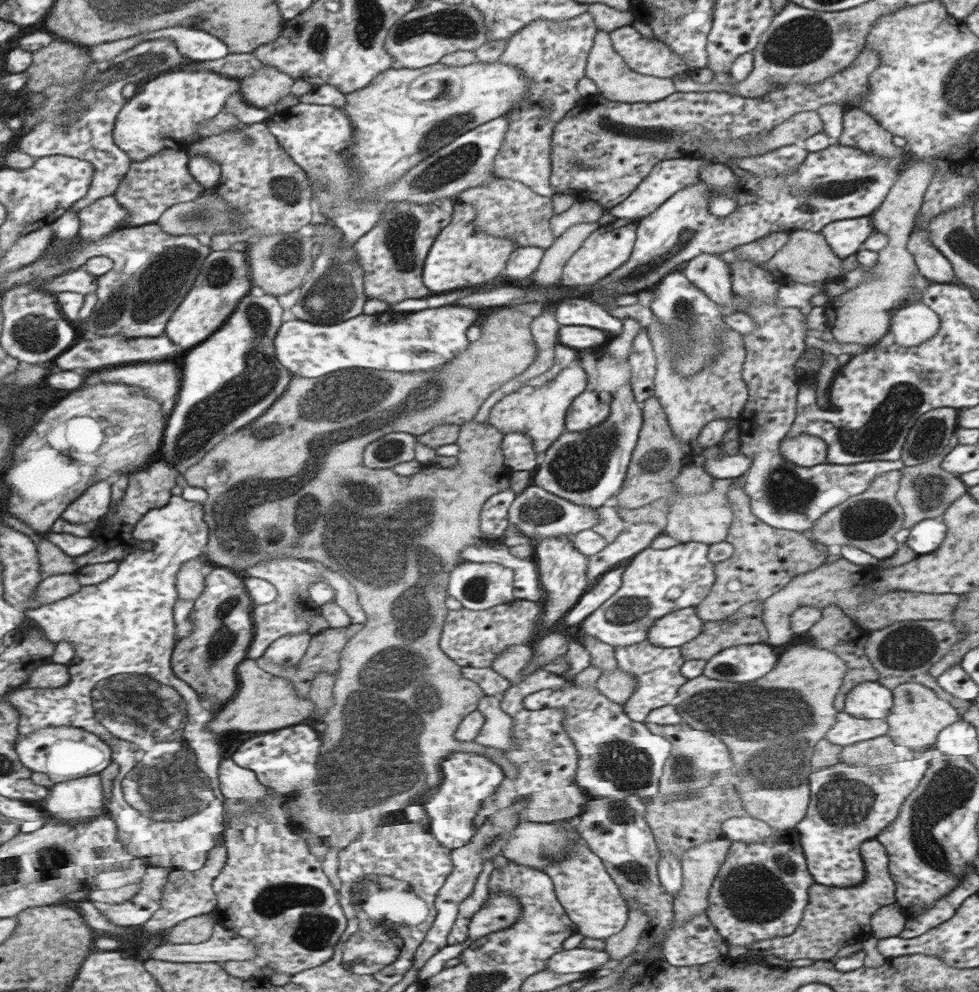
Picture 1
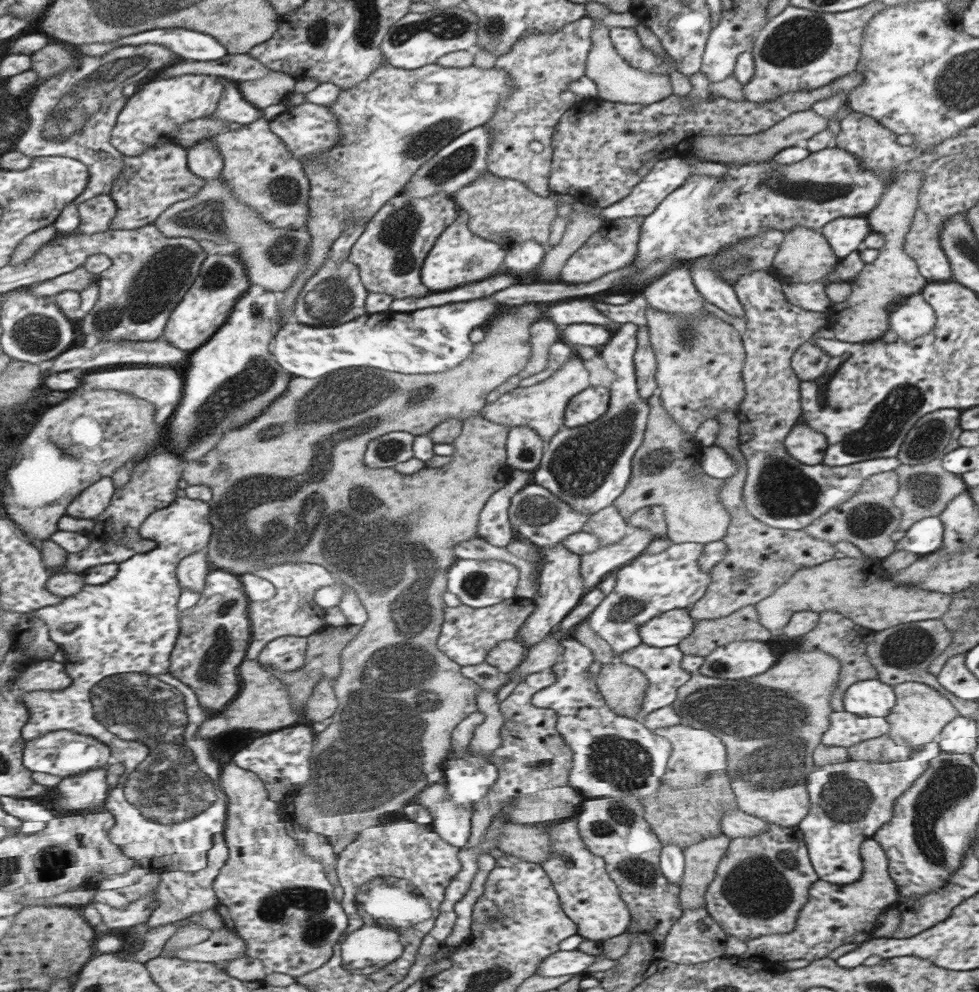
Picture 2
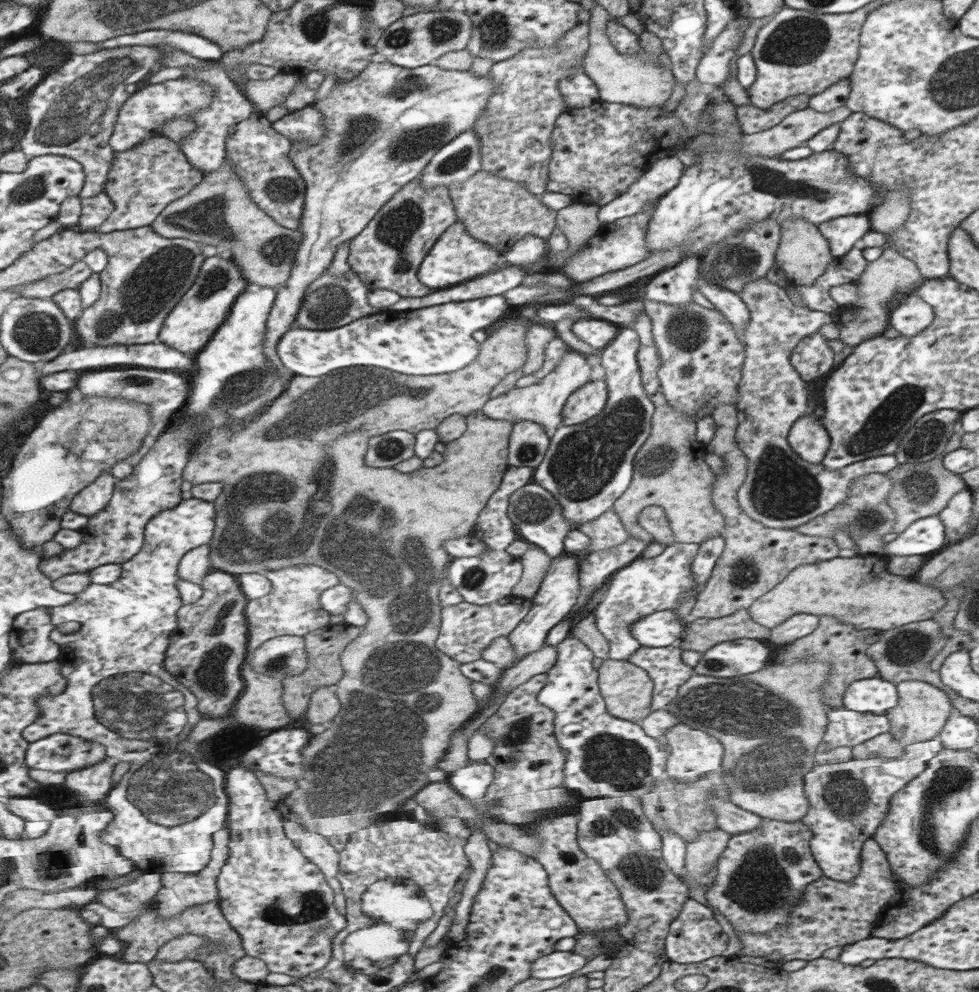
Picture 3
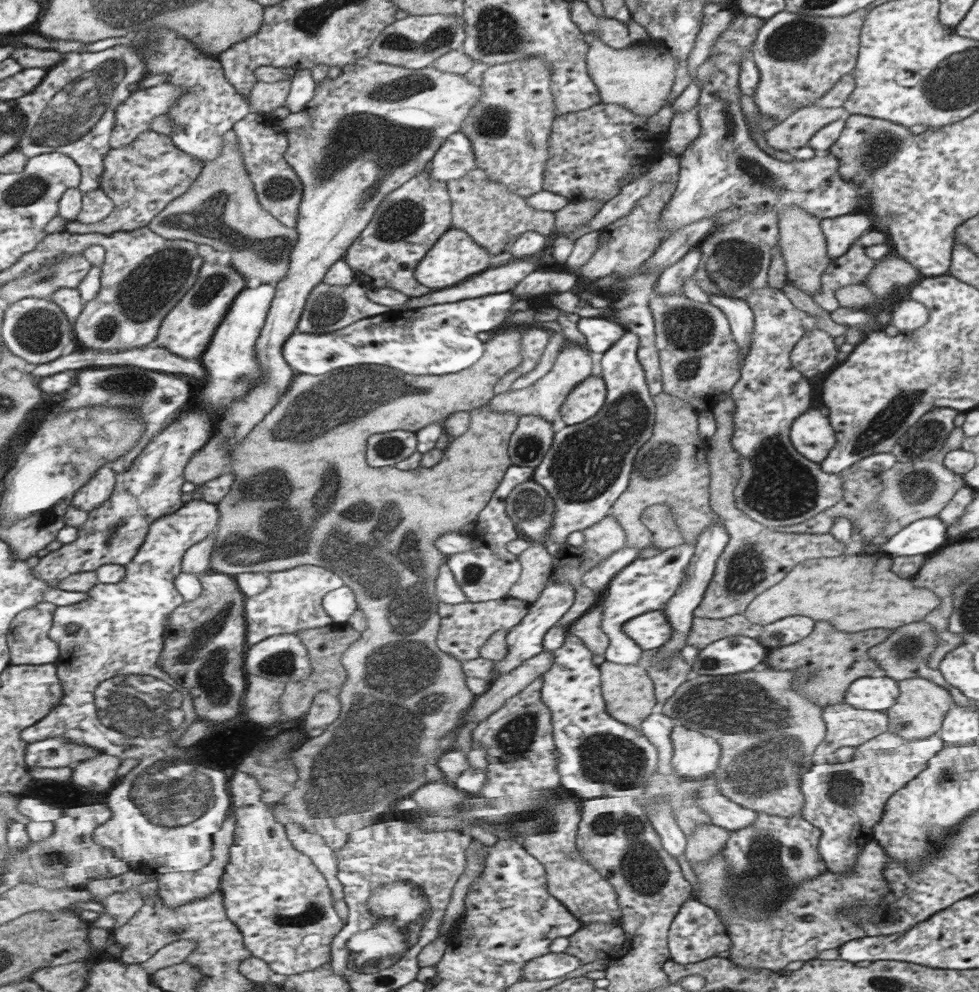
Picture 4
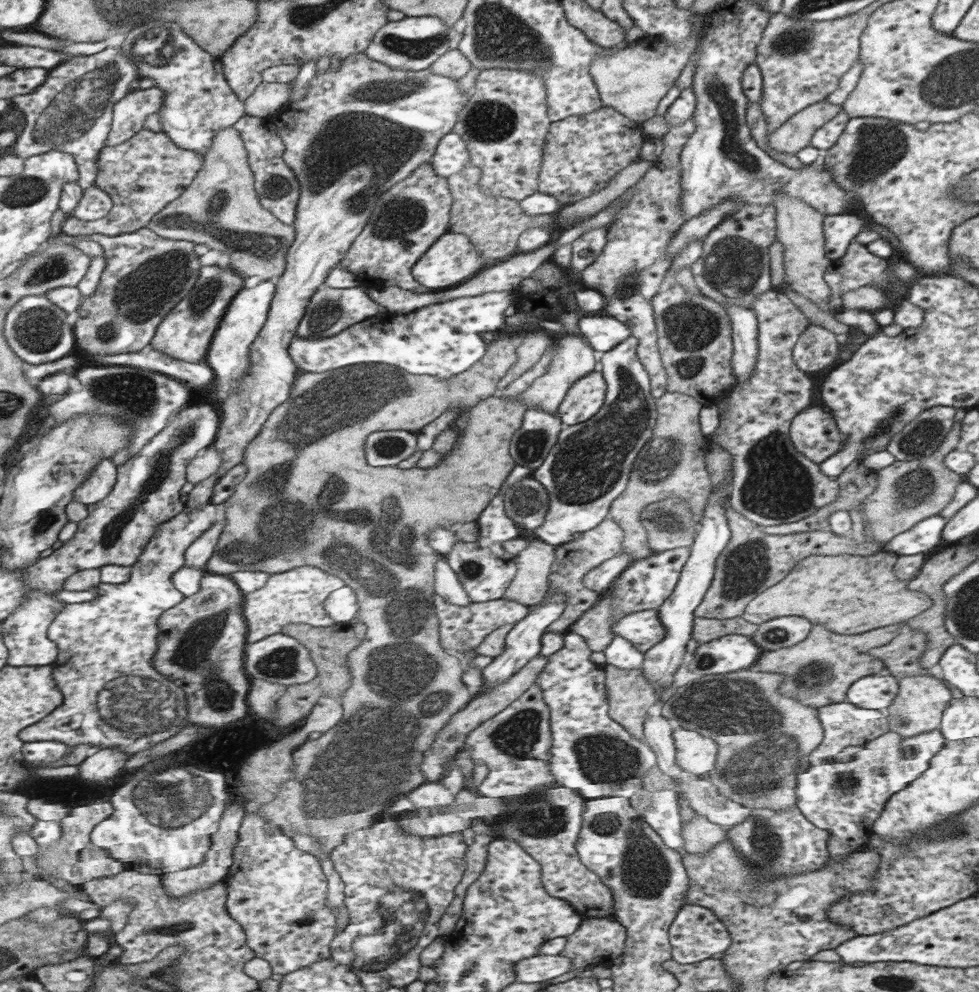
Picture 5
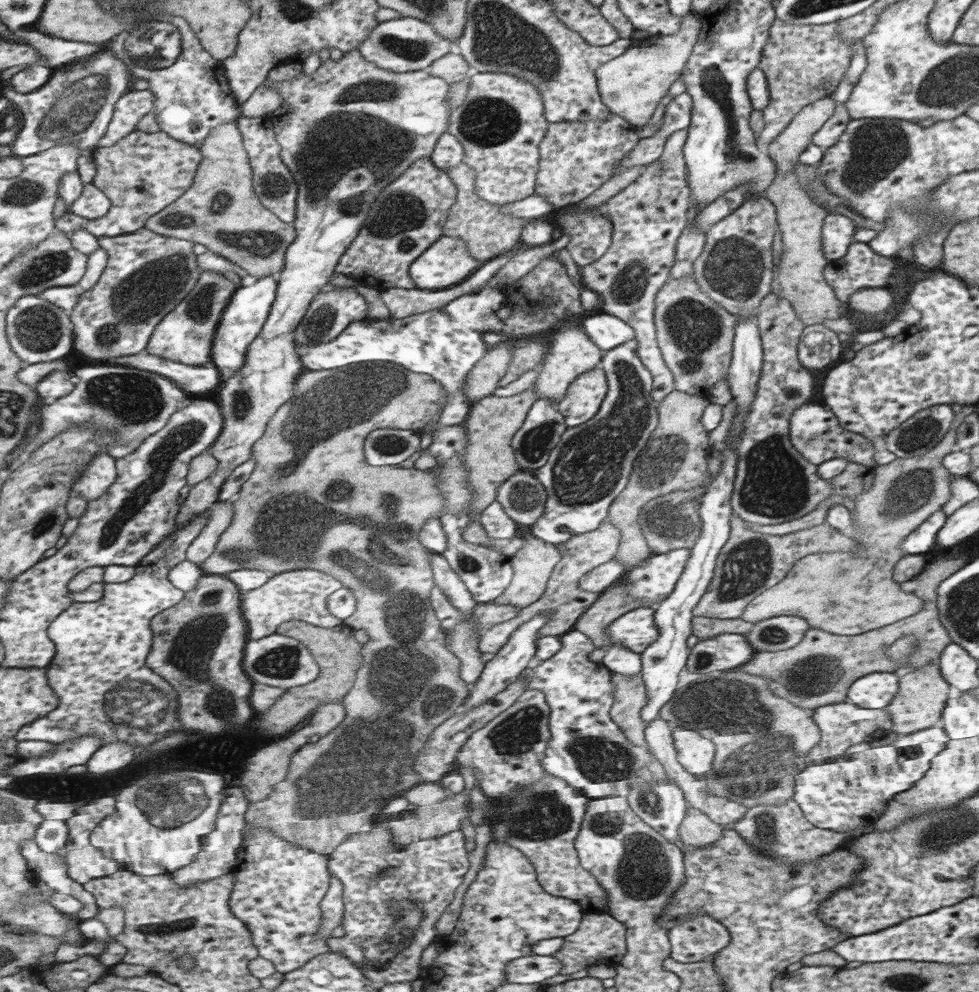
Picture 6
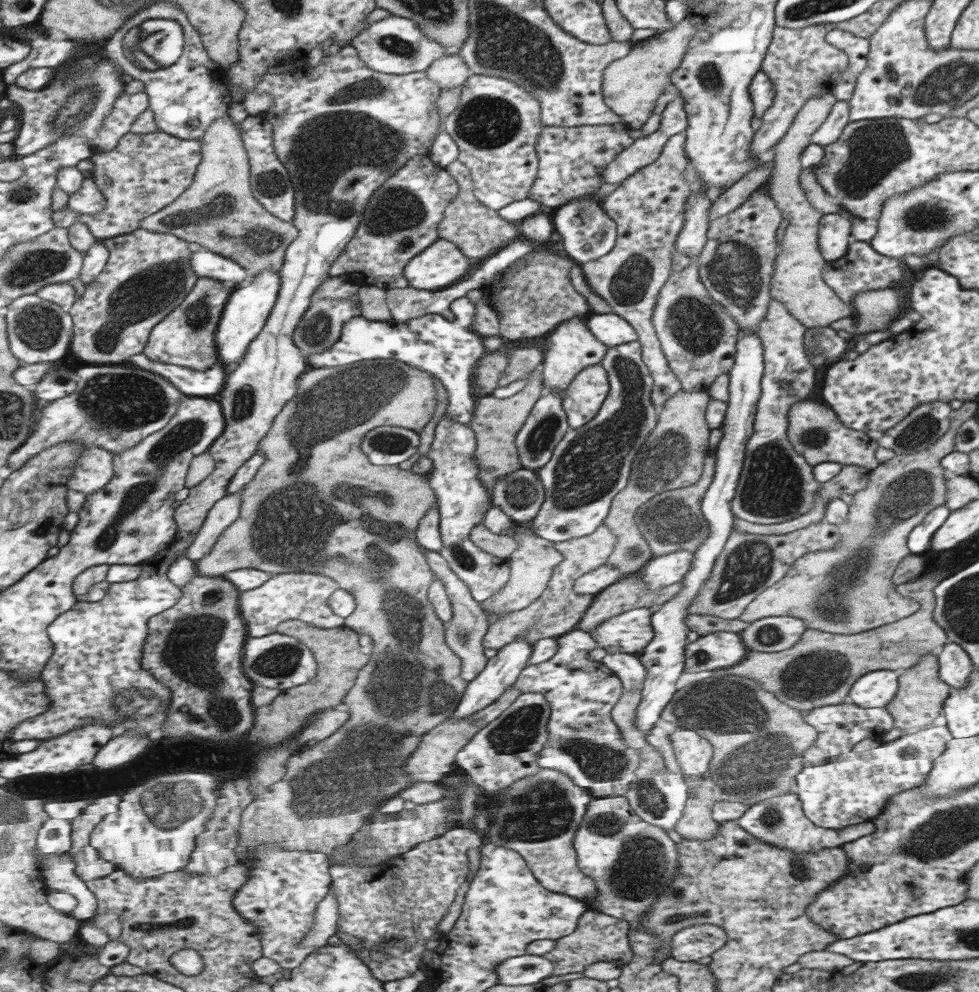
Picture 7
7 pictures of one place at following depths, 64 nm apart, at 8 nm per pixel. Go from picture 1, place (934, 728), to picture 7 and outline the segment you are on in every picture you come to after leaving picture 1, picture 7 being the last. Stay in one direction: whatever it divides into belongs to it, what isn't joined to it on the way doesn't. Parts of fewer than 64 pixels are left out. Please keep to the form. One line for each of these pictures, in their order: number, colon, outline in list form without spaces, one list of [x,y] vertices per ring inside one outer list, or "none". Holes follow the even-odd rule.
2: [[[903,682],[893,686],[895,702],[889,710],[889,716],[885,716],[889,724],[889,736],[895,744],[905,744],[909,748],[921,748],[929,742],[935,742],[933,738],[943,730],[951,720],[957,718],[955,706],[949,704],[949,698],[941,696],[937,690],[931,690],[925,684],[915,684],[915,682]]]
3: [[[907,680],[895,686],[899,694],[899,702],[893,710],[889,710],[885,716],[889,720],[889,734],[895,736],[905,746],[911,744],[921,744],[931,740],[941,726],[947,724],[949,714],[951,714],[951,704],[949,698],[943,694],[943,690],[937,690],[935,686],[929,686],[927,682],[917,682],[917,680]]]
4: [[[909,678],[899,682],[899,698],[893,708],[889,708],[885,714],[889,718],[889,732],[901,736],[905,742],[913,740],[925,740],[931,734],[935,734],[939,728],[943,728],[941,720],[945,720],[947,712],[951,710],[951,698],[949,692],[935,686],[929,680],[919,680],[919,678]]]
5: [[[915,676],[915,678],[901,678],[899,680],[899,696],[895,696],[893,704],[887,708],[889,712],[889,732],[897,732],[899,736],[913,738],[919,734],[927,734],[931,730],[939,730],[939,720],[943,720],[941,712],[945,712],[949,702],[949,690],[943,686],[943,682],[935,680],[935,676]]]
6: [[[929,664],[923,668],[915,668],[915,672],[901,674],[899,694],[883,710],[889,714],[889,718],[893,722],[891,732],[913,734],[913,732],[931,728],[939,720],[939,714],[943,714],[941,710],[945,710],[945,706],[947,706],[947,682],[943,682],[943,676],[939,674],[937,664]]]
7: [[[923,656],[923,660],[919,660],[917,666],[909,668],[909,670],[901,670],[899,694],[885,708],[893,718],[893,728],[905,732],[905,730],[921,730],[923,726],[931,724],[935,720],[935,716],[939,714],[941,704],[945,704],[945,700],[947,700],[947,690],[949,690],[947,682],[943,682],[943,678],[939,676],[937,656]]]

